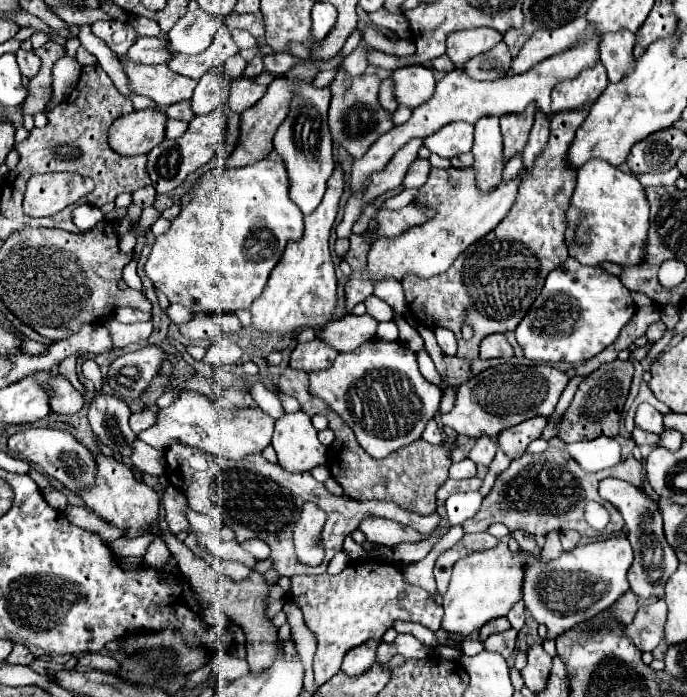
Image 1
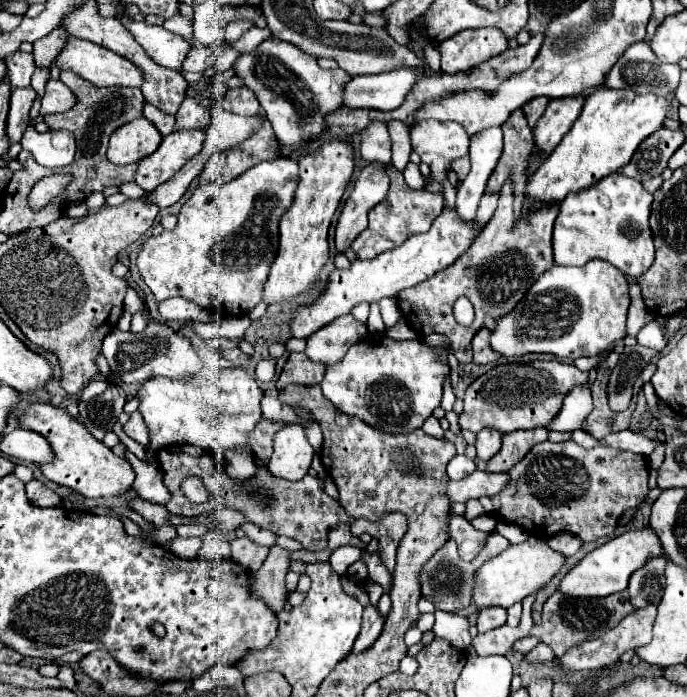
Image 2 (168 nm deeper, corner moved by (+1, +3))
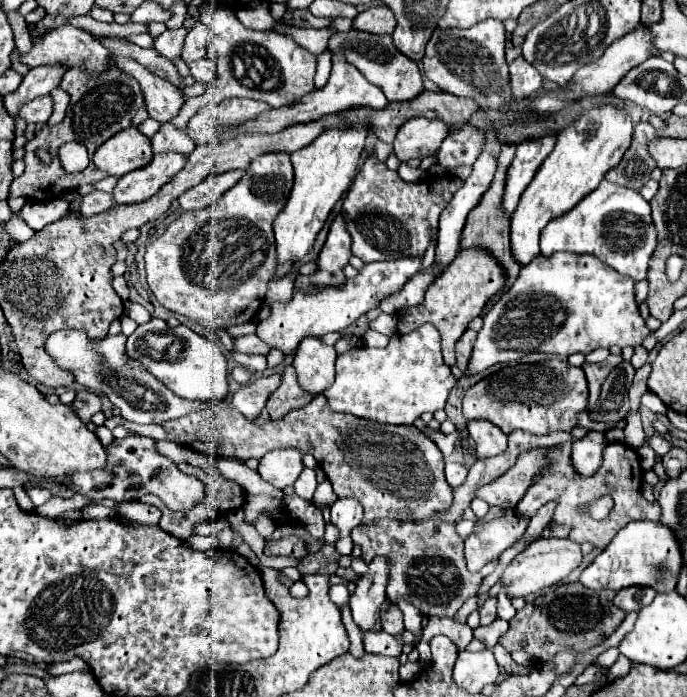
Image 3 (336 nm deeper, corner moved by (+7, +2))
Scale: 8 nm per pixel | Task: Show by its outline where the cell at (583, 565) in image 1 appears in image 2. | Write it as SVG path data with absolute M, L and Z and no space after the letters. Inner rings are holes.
M642 528L642 530L630 530L624 532L612 540L608 540L606 544L594 548L592 552L588 552L574 568L568 570L568 574L560 580L558 590L562 594L568 596L580 596L580 598L600 598L600 596L610 596L614 592L622 592L628 588L628 578L632 576L634 570L642 568L646 558L650 554L660 554L664 552L660 546L660 540L656 538L656 534L650 528Z

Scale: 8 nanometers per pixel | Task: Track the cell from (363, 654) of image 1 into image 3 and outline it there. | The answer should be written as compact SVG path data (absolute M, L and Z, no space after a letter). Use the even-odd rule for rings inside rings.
M374 557L368 571L356 579L356 589L350 597L354 623L360 631L380 631L380 607L386 601L390 565L386 557Z

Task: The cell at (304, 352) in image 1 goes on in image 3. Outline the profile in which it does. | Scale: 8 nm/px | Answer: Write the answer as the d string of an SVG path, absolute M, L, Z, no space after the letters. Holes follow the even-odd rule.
M288 365L288 367L284 367L280 387L270 395L266 407L268 407L270 419L282 419L292 409L298 409L298 407L304 407L306 403L310 403L310 399L312 399L312 395L308 395L306 391L300 389L294 367Z

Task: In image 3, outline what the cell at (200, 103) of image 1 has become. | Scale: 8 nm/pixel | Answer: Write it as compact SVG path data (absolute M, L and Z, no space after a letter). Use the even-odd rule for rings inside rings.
M164 123L162 129L152 137L152 151L154 153L166 153L166 151L178 151L184 157L188 157L194 149L194 141L186 135L184 129L176 129L170 123Z

